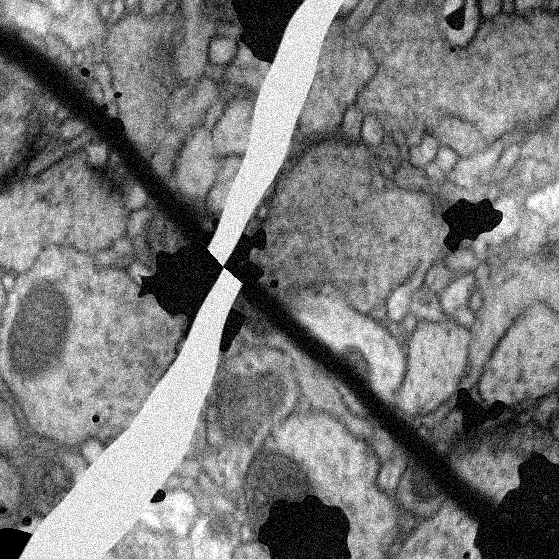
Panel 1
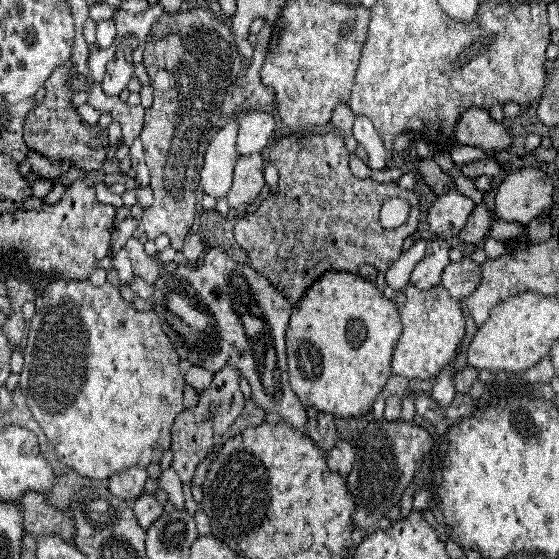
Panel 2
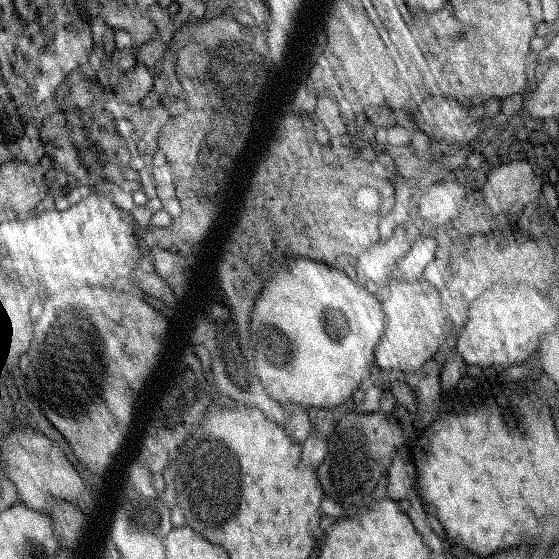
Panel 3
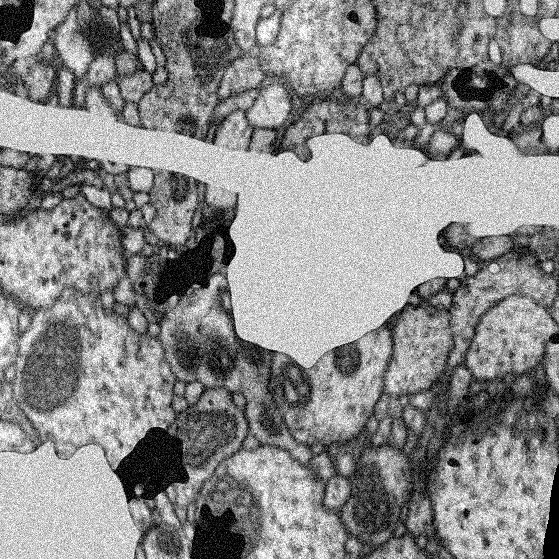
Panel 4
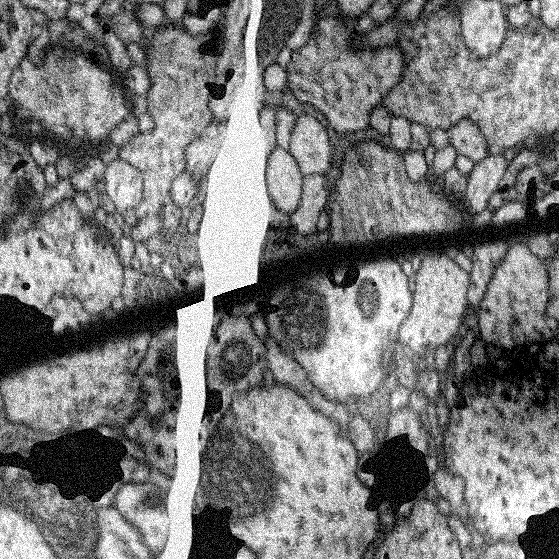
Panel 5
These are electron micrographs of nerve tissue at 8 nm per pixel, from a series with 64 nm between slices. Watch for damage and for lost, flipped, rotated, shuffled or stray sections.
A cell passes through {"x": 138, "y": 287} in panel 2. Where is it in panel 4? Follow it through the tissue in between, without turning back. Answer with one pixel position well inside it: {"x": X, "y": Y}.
{"x": 125, "y": 293}

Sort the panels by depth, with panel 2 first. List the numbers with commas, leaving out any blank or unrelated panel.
2, 3, 4, 1, 5

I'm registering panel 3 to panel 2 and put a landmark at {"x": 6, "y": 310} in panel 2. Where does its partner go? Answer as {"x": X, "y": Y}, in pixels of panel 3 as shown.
{"x": 14, "y": 313}

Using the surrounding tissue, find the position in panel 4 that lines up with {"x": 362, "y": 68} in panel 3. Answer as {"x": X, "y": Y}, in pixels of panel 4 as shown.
{"x": 406, "y": 50}

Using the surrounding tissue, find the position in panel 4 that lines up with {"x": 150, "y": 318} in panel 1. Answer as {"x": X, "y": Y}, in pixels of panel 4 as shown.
{"x": 147, "y": 365}

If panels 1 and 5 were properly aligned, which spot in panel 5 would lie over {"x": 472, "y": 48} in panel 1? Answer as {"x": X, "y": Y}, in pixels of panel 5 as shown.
{"x": 500, "y": 56}

